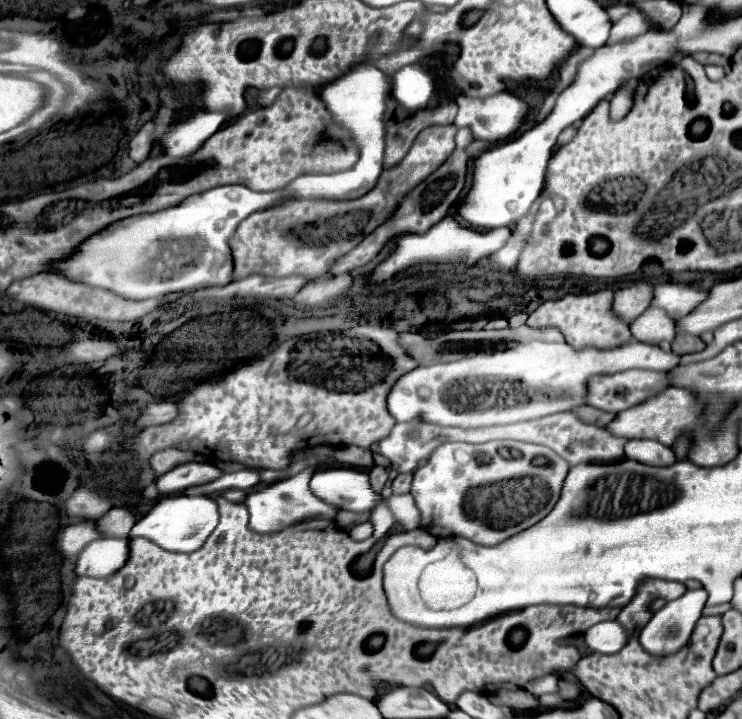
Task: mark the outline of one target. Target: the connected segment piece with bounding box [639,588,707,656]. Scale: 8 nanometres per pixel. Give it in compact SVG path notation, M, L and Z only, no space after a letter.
M695 588L695 590L687 590L681 598L667 602L659 612L653 614L653 618L647 622L647 626L641 630L639 642L641 646L657 656L665 656L665 654L673 654L677 650L681 650L687 642L689 636L697 624L697 620L701 618L701 610L707 602L707 590L705 588Z

